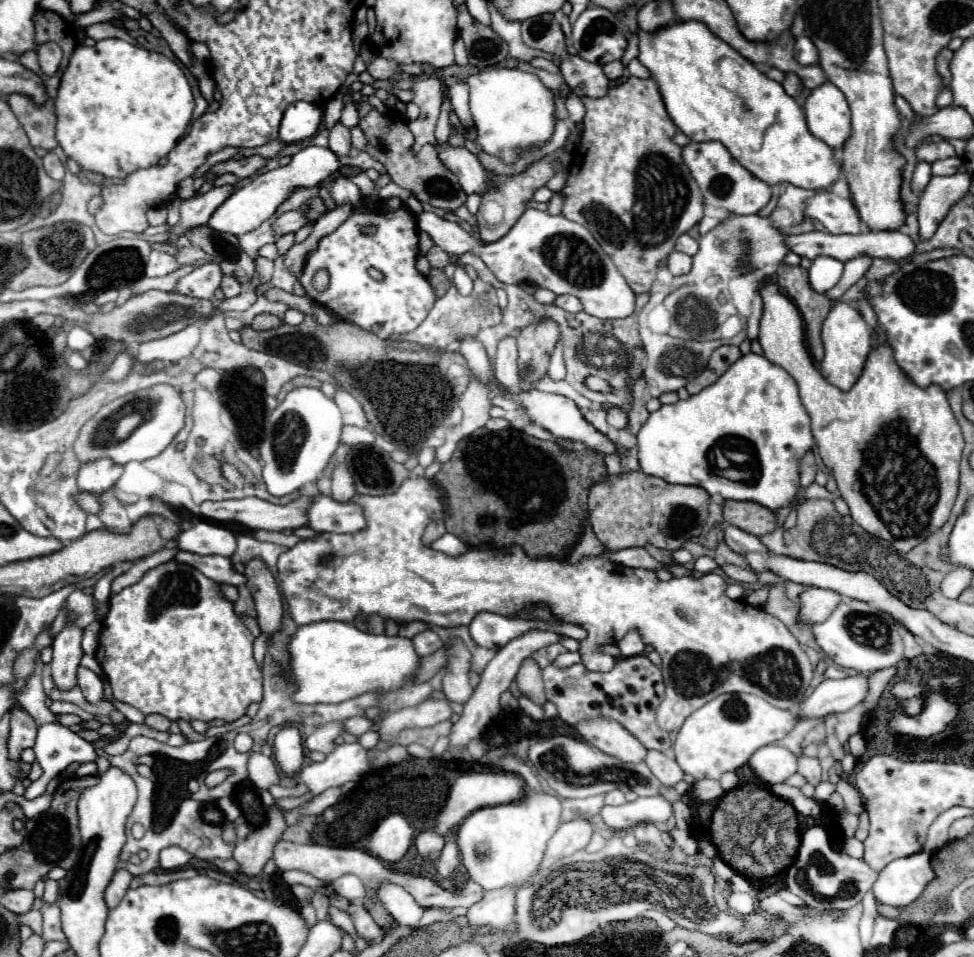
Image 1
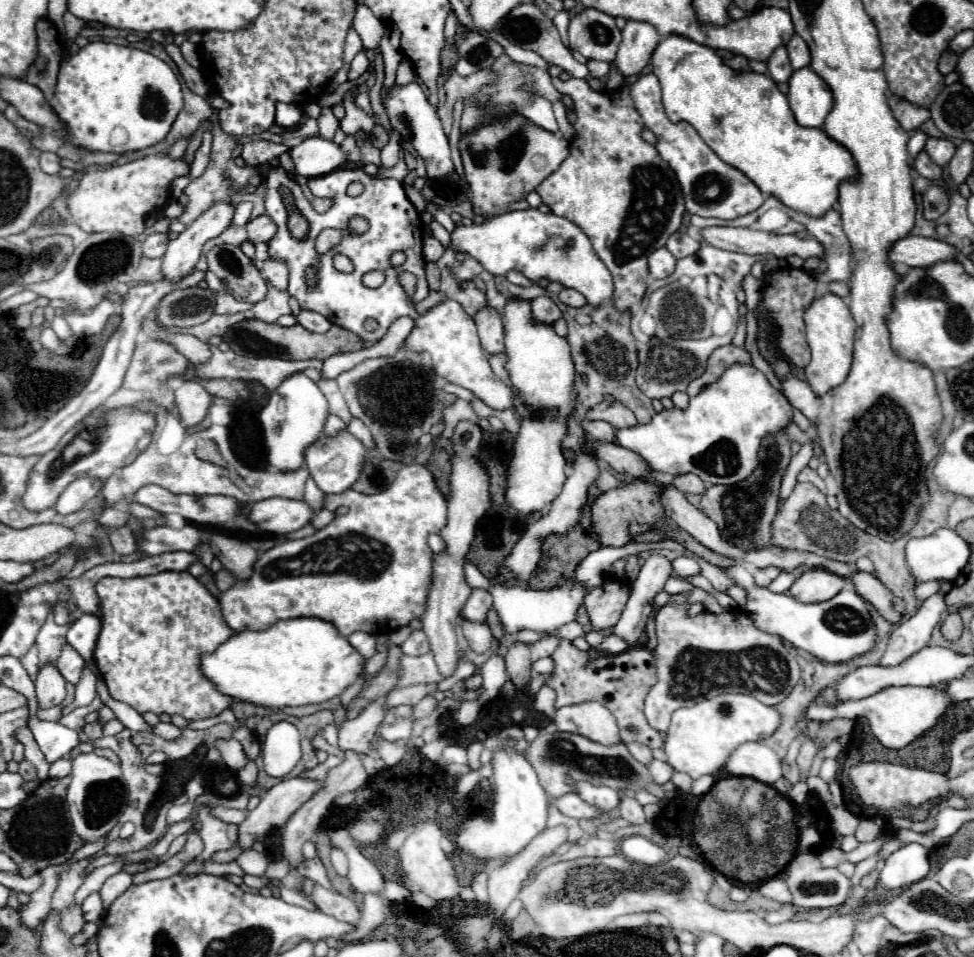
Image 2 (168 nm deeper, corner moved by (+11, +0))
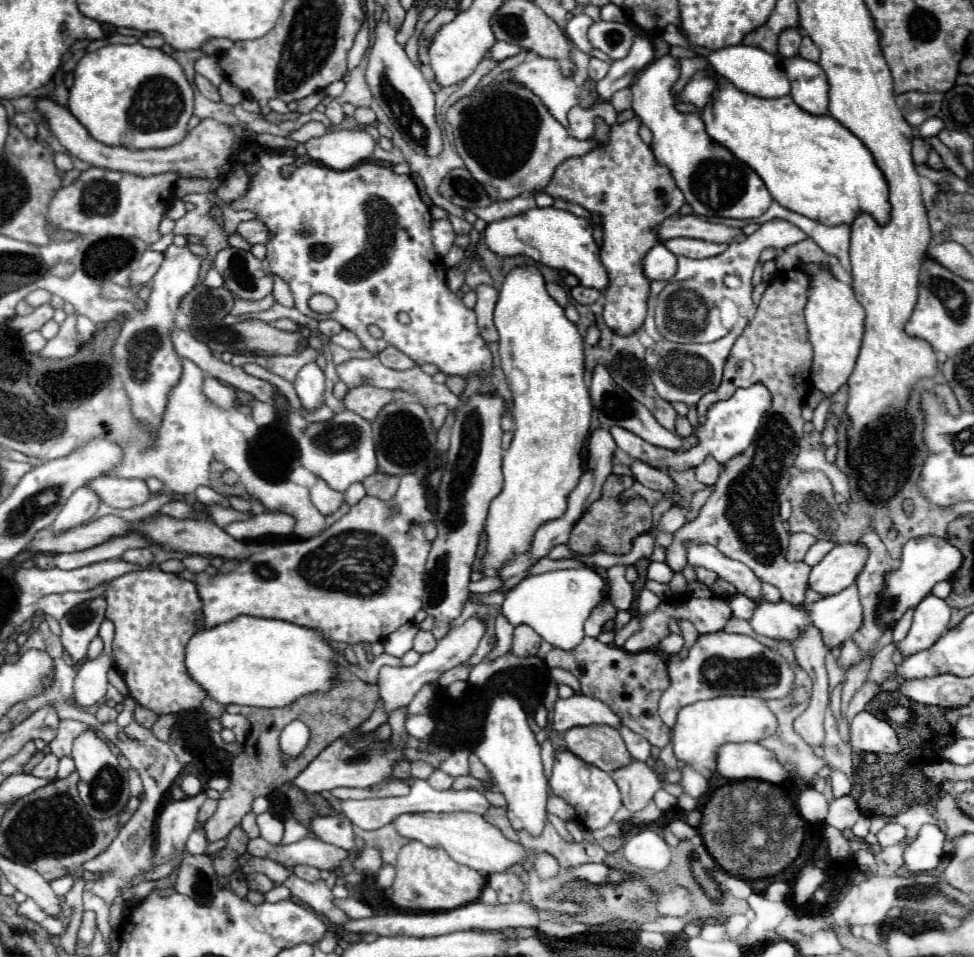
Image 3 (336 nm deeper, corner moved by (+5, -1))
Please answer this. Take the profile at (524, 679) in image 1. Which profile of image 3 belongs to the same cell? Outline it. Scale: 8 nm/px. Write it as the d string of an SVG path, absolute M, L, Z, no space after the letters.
M521 624L515 628L515 636L513 636L513 648L511 652L525 658L525 656L535 656L537 650L539 650L539 644L541 644L541 638L539 634L527 626L527 624Z

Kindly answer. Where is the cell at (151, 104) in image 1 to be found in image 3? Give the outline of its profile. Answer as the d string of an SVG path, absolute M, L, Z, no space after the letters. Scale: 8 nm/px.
M139 42L137 44L107 44L107 46L99 48L99 50L95 50L95 52L85 54L77 62L73 78L75 80L73 80L73 86L69 90L69 110L89 130L89 134L95 140L99 140L99 142L103 142L107 146L127 146L127 148L133 148L133 150L147 150L147 148L169 148L173 144L179 144L185 138L185 134L187 134L187 122L193 116L193 88L191 88L189 80L185 78L185 72L181 68L181 64L173 56L165 54L161 48L145 48Z

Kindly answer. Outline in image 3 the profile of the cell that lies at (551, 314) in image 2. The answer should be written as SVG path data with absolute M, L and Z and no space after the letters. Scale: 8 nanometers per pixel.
M549 282L549 284L547 284L547 292L549 292L549 294L551 294L551 298L555 298L563 308L567 306L569 298L567 298L567 290L565 290L565 286L555 284L555 282Z

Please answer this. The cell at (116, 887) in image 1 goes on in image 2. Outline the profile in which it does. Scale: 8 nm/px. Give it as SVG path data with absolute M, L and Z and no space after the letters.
M91 893L85 901L83 901L83 917L85 921L99 921L103 913L103 901L99 893Z

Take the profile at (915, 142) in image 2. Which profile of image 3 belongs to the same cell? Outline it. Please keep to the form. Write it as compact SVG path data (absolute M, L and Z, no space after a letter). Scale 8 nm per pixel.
M937 116L927 118L921 126L919 126L919 136L921 138L929 138L929 136L937 136L939 130L943 130L943 120Z

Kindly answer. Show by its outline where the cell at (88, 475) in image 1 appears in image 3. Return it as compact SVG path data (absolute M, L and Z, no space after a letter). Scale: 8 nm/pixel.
M77 488L71 498L65 502L63 510L57 514L55 522L53 522L53 530L55 532L67 532L75 526L81 526L85 522L89 522L99 508L99 498L95 498L95 494L91 494L91 490Z

